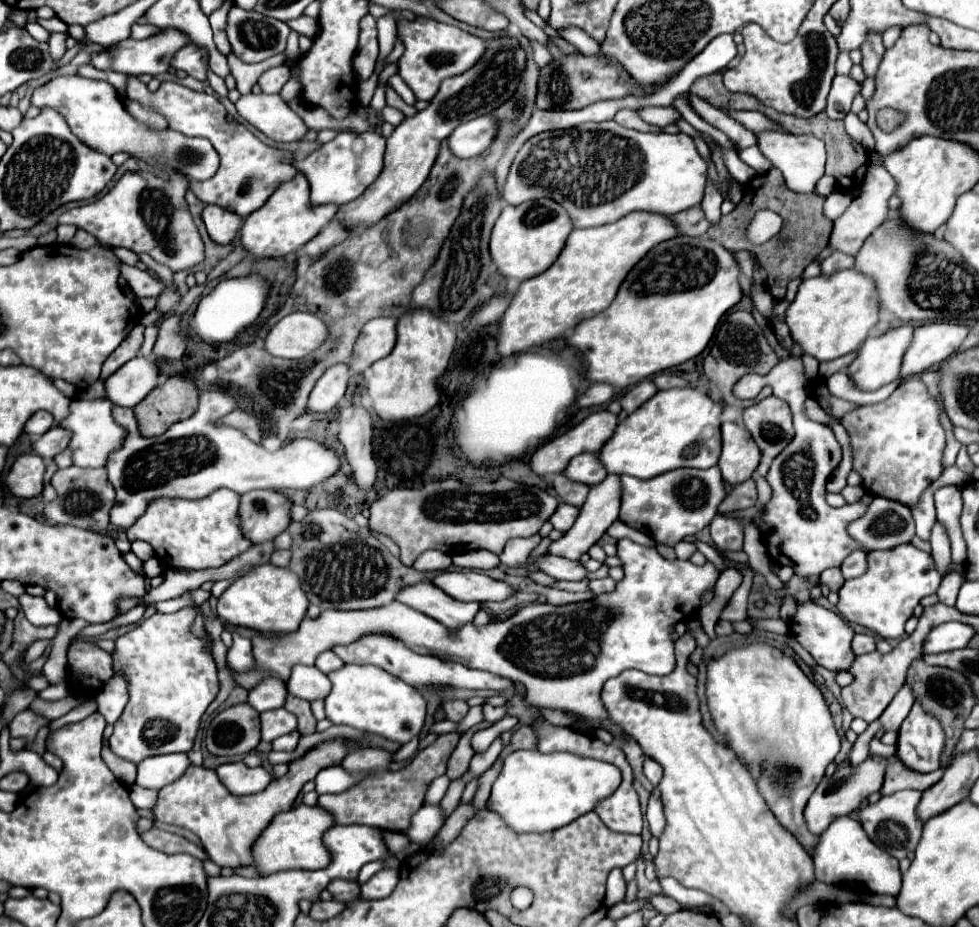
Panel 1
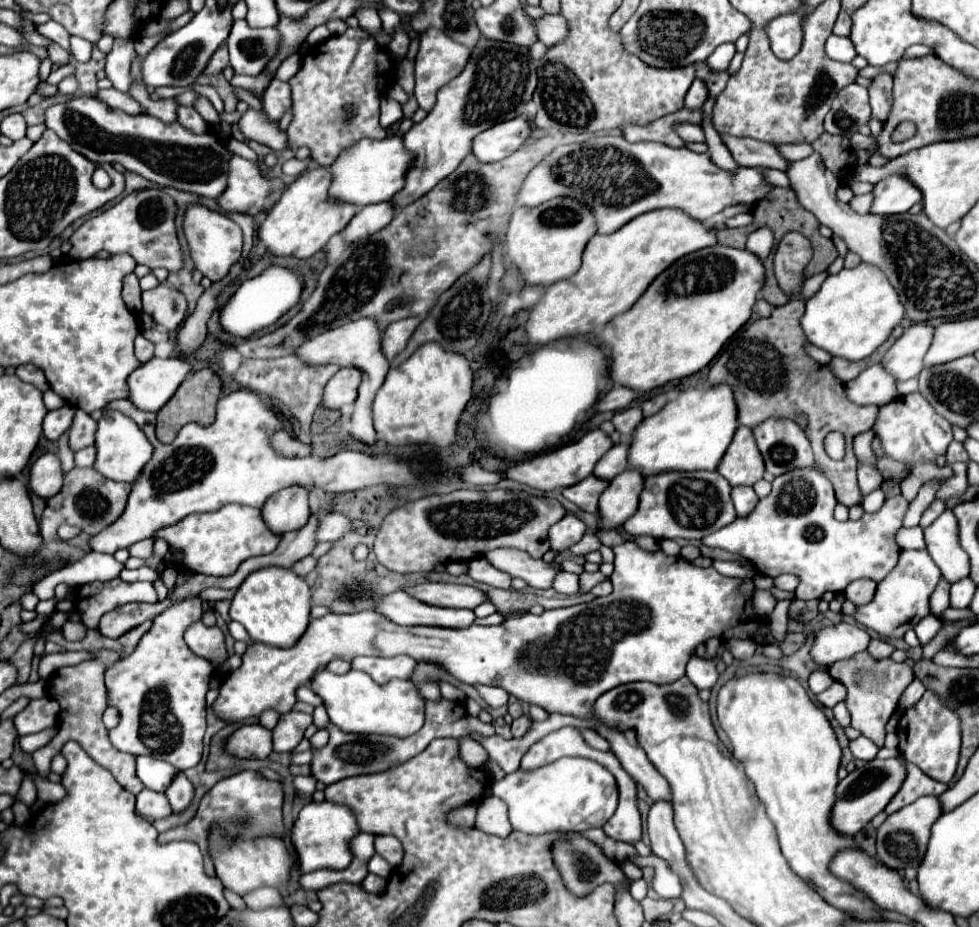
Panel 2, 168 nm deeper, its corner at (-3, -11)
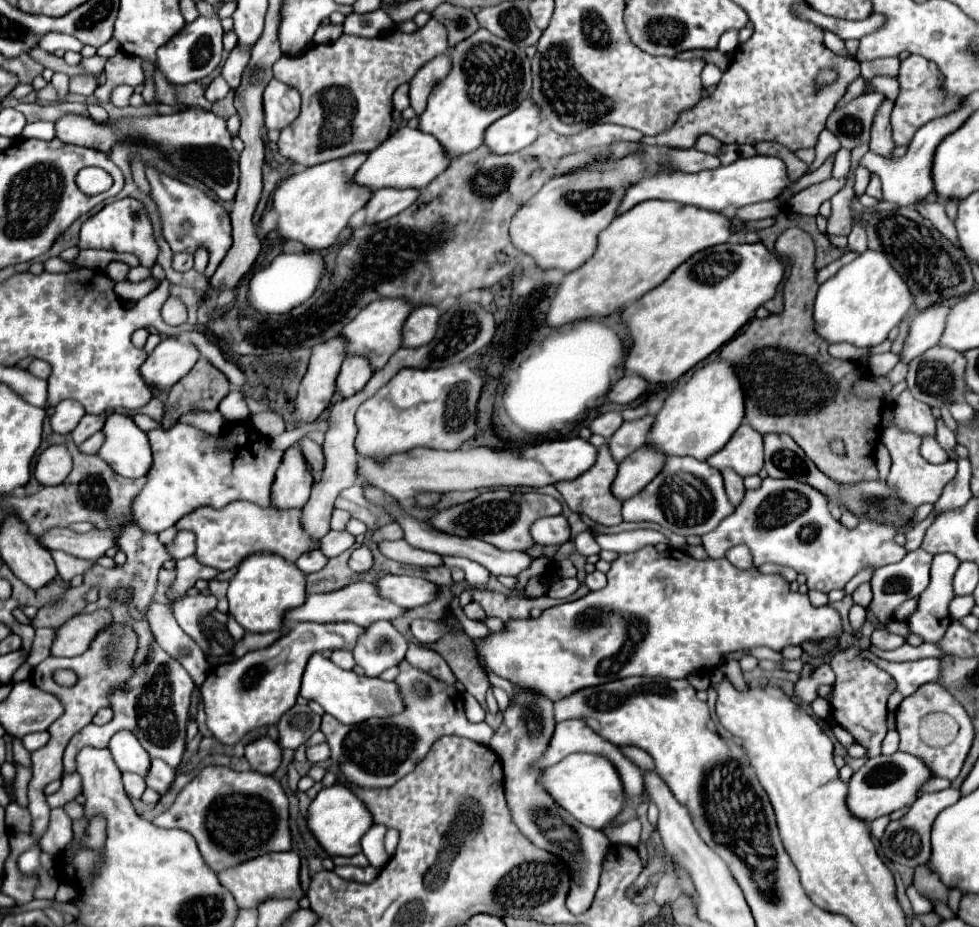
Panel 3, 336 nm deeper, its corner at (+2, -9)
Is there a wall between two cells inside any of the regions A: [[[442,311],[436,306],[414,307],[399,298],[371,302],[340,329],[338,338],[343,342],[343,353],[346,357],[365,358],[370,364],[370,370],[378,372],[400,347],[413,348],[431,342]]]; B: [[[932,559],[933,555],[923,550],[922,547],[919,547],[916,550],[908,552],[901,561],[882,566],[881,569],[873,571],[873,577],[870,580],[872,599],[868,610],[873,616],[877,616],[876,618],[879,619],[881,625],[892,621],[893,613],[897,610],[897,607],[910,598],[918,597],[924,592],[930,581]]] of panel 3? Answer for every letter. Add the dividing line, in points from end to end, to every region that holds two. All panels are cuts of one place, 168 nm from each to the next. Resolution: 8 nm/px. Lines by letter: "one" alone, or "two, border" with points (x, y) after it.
A: two, border (414, 307), (410, 310), (401, 326), (401, 346)
B: one

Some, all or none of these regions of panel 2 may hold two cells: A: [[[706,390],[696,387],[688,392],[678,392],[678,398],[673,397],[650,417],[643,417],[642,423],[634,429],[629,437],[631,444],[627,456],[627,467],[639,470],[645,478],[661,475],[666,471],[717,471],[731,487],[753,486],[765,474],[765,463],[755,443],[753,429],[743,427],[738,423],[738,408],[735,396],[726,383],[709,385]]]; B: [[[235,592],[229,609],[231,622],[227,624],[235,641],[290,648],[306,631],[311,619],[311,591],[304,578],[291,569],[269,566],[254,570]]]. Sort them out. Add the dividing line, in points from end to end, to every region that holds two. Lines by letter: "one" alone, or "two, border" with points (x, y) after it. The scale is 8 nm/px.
A: two, border (739, 425), (715, 467), (716, 470)
B: two, border (231, 621), (237, 621), (253, 640)

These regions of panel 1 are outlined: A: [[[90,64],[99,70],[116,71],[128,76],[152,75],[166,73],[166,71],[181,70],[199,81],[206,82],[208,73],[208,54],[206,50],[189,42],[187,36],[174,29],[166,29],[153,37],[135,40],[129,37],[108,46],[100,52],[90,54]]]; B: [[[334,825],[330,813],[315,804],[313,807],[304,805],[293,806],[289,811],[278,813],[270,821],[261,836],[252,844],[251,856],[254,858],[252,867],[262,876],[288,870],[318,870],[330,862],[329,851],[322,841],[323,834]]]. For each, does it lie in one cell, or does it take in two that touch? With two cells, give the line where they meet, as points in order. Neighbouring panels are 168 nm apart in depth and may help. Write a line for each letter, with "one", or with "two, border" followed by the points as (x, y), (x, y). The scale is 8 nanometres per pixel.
A: two, border (190, 42), (181, 47), (170, 58), (171, 70)
B: one

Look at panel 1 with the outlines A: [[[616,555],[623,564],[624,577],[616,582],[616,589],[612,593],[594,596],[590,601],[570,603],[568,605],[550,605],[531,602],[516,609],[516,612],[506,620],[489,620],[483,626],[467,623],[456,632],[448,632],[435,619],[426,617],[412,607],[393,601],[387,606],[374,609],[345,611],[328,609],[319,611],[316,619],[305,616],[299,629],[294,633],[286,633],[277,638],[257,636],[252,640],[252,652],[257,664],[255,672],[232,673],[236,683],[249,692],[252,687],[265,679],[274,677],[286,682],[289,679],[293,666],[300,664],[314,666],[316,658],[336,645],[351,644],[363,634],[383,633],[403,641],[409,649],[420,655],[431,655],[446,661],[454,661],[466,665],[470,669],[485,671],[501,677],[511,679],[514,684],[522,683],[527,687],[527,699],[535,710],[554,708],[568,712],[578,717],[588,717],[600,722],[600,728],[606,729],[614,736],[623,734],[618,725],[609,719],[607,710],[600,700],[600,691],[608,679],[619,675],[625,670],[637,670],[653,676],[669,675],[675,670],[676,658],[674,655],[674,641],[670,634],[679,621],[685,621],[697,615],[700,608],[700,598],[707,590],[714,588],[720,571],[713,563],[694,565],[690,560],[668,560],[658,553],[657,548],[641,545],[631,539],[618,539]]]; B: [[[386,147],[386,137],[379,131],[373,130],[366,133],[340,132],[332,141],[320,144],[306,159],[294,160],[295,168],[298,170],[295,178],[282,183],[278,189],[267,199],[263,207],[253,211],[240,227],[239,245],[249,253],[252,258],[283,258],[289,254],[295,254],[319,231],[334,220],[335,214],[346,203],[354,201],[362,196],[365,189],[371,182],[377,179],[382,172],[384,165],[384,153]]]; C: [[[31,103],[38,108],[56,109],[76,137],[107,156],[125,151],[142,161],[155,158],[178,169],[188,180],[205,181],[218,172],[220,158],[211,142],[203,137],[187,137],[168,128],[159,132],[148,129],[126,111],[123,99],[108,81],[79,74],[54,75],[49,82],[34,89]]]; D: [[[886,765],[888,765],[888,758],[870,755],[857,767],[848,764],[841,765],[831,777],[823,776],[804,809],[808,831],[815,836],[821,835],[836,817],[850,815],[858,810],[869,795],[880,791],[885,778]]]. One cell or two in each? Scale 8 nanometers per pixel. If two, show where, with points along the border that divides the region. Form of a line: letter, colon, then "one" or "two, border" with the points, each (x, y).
A: one
B: two, border (298, 172), (302, 174), (308, 183), (309, 202), (312, 205), (334, 203), (338, 206)
C: one
D: one

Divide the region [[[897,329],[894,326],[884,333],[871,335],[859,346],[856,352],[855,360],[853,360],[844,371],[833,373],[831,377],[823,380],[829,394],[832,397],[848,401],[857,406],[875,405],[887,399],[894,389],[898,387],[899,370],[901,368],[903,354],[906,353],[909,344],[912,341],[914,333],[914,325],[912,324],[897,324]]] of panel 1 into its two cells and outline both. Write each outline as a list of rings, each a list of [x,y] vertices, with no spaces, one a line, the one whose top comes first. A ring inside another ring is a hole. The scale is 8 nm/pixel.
[[[897,324],[897,329],[894,326],[884,333],[871,335],[859,346],[856,352],[855,360],[853,360],[844,370],[846,375],[850,377],[853,386],[863,391],[875,391],[883,385],[887,385],[892,381],[898,380],[899,370],[901,368],[903,354],[906,353],[909,344],[912,341],[914,333],[914,325],[912,324]]]
[[[844,371],[833,373],[831,377],[823,380],[824,386],[826,386],[832,397],[836,397],[842,401],[848,401],[848,403],[853,403],[857,406],[881,403],[887,399],[891,393],[894,393],[894,389],[898,387],[899,383],[900,380],[896,380],[887,385],[883,385],[875,391],[863,391],[853,386],[850,377],[847,376]]]

